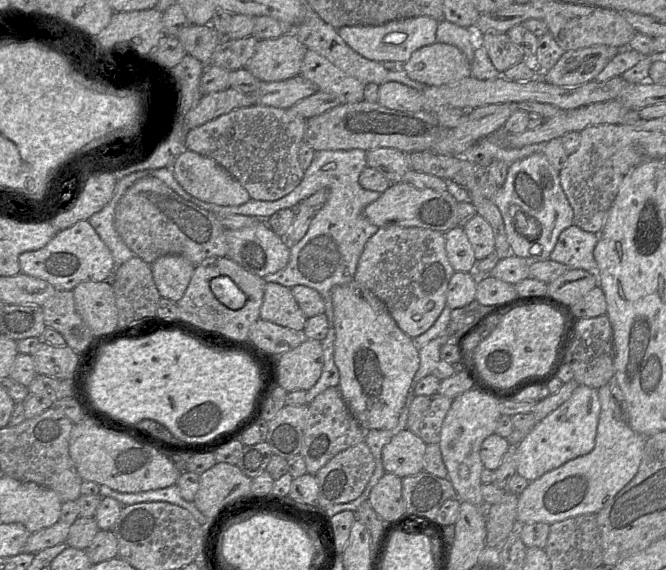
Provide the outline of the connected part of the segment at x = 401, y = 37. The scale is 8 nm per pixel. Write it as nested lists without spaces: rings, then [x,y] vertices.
[[[418,16],[393,20],[382,25],[343,26],[338,29],[338,33],[347,45],[369,60],[406,63],[416,50],[436,43],[438,23],[432,17]]]

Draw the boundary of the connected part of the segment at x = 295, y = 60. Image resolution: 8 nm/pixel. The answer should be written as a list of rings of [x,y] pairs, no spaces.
[[[293,32],[278,38],[259,40],[255,53],[247,63],[246,68],[262,82],[287,80],[300,75],[307,50],[301,39]]]

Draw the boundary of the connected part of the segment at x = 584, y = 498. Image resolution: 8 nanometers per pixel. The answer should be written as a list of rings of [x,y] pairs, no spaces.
[[[609,383],[598,389],[601,410],[593,450],[529,483],[518,496],[518,526],[536,522],[551,525],[571,517],[598,513],[634,478],[642,460],[647,437],[635,432],[626,421],[615,418],[611,387],[612,384]]]

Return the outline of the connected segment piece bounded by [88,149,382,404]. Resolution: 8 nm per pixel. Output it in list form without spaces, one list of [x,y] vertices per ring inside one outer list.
[[[361,149],[316,151],[312,163],[304,172],[300,184],[288,195],[275,201],[250,199],[247,203],[240,206],[220,206],[204,202],[192,196],[175,179],[172,166],[155,170],[143,170],[127,175],[117,182],[110,202],[88,219],[88,222],[95,229],[99,237],[110,249],[114,259],[114,266],[105,281],[113,285],[120,266],[135,256],[134,252],[123,242],[115,229],[115,208],[127,189],[141,178],[155,177],[185,200],[215,215],[245,215],[258,219],[268,219],[281,209],[295,209],[299,203],[320,189],[328,189],[328,200],[323,208],[314,214],[306,235],[299,242],[290,244],[288,264],[282,270],[263,277],[265,283],[277,283],[290,289],[297,285],[313,288],[320,293],[324,300],[324,314],[328,320],[329,330],[326,337],[321,341],[323,349],[323,369],[321,376],[306,394],[306,403],[309,404],[318,394],[329,387],[338,386],[340,382],[339,370],[334,361],[335,328],[331,290],[335,286],[343,285],[353,280],[366,242],[379,229],[377,226],[371,224],[364,215],[364,209],[382,194],[366,190],[360,186],[359,176],[365,167],[367,167],[366,152]]]

